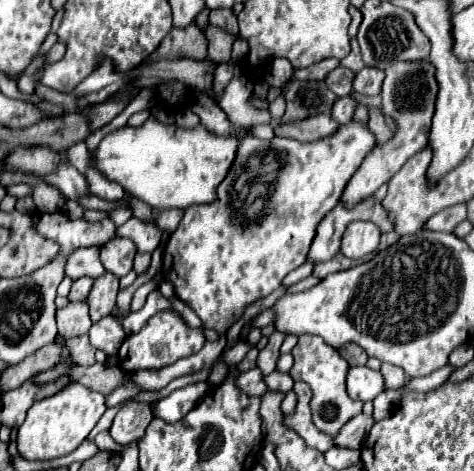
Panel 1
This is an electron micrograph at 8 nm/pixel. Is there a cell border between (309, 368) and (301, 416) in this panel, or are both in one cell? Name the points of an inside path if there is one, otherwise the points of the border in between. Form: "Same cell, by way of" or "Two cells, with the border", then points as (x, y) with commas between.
Two cells, with the border (295, 381), (305, 382), (312, 391), (311, 419), (316, 428), (319, 428), (320, 432), (331, 436), (331, 439), (336, 440)

